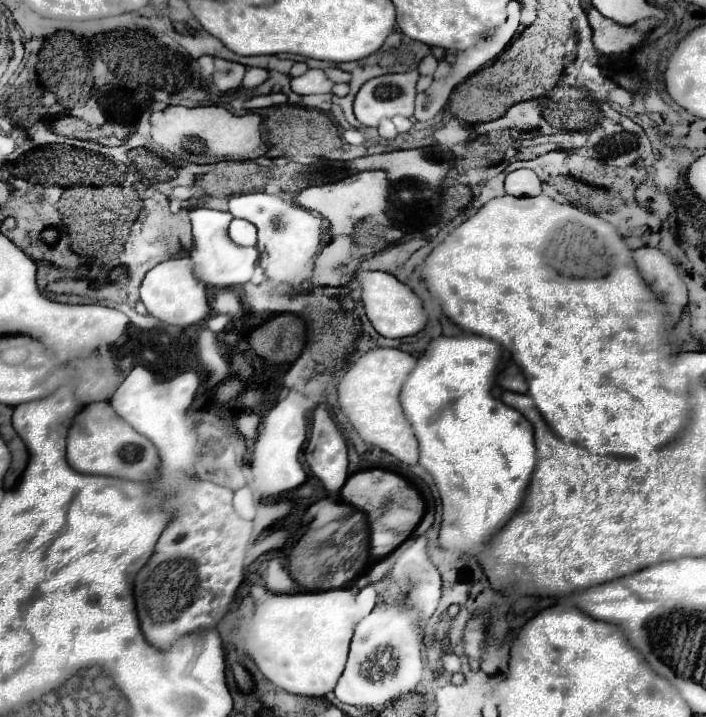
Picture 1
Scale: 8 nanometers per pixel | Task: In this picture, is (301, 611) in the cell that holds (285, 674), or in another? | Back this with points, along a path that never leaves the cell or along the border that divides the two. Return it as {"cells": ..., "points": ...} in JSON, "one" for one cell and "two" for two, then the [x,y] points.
{"cells":"one","points":[[289,642]]}

